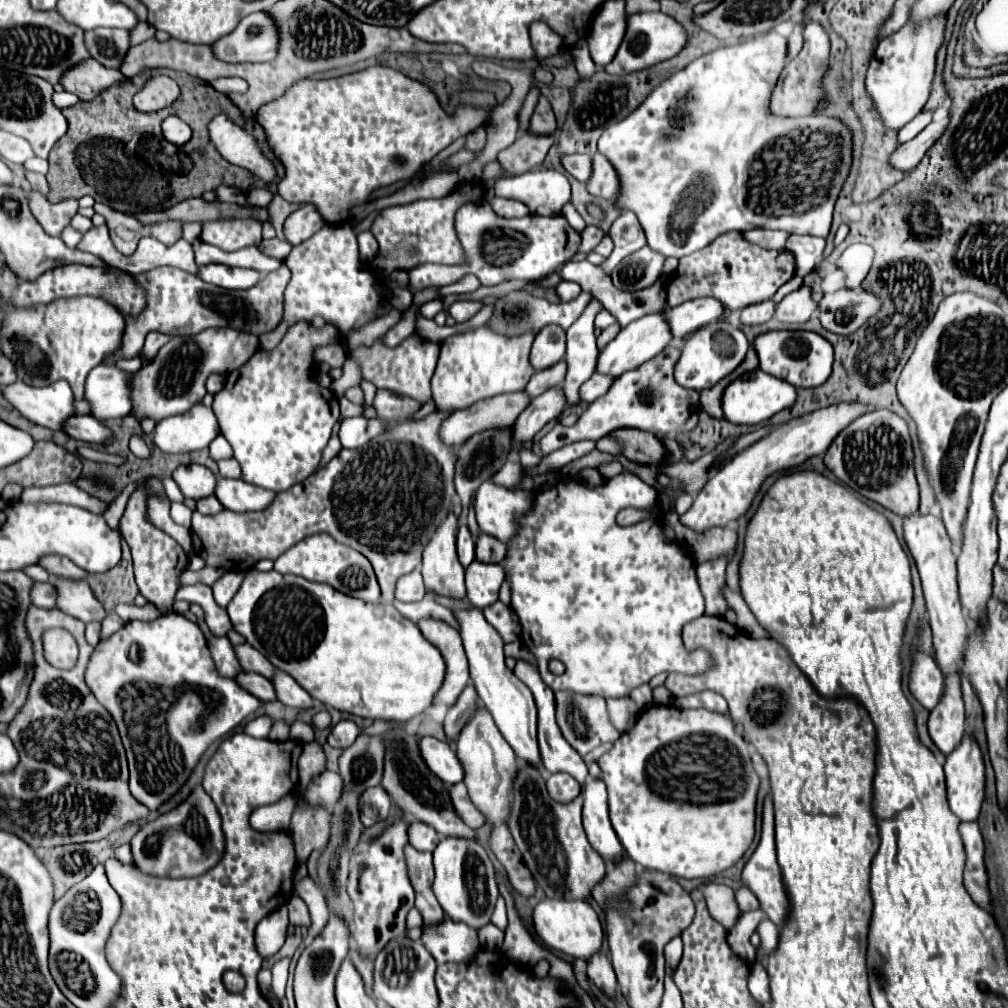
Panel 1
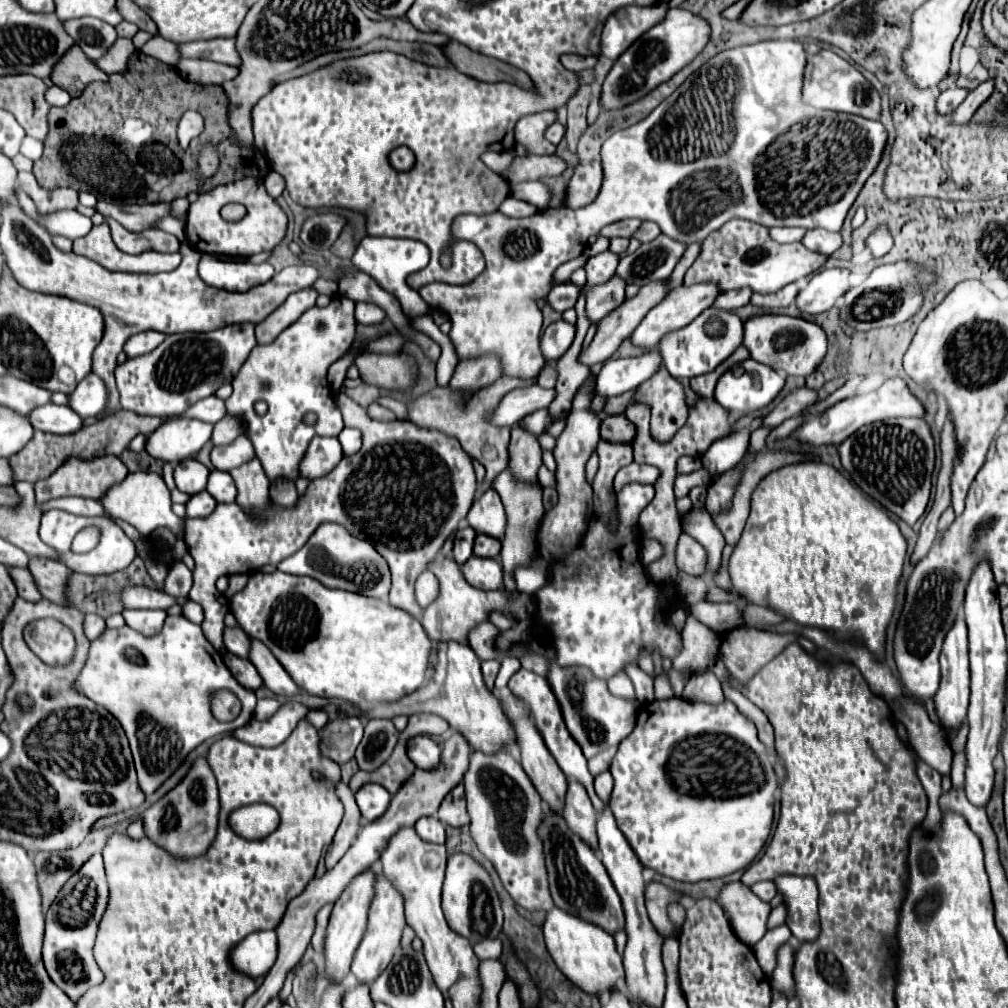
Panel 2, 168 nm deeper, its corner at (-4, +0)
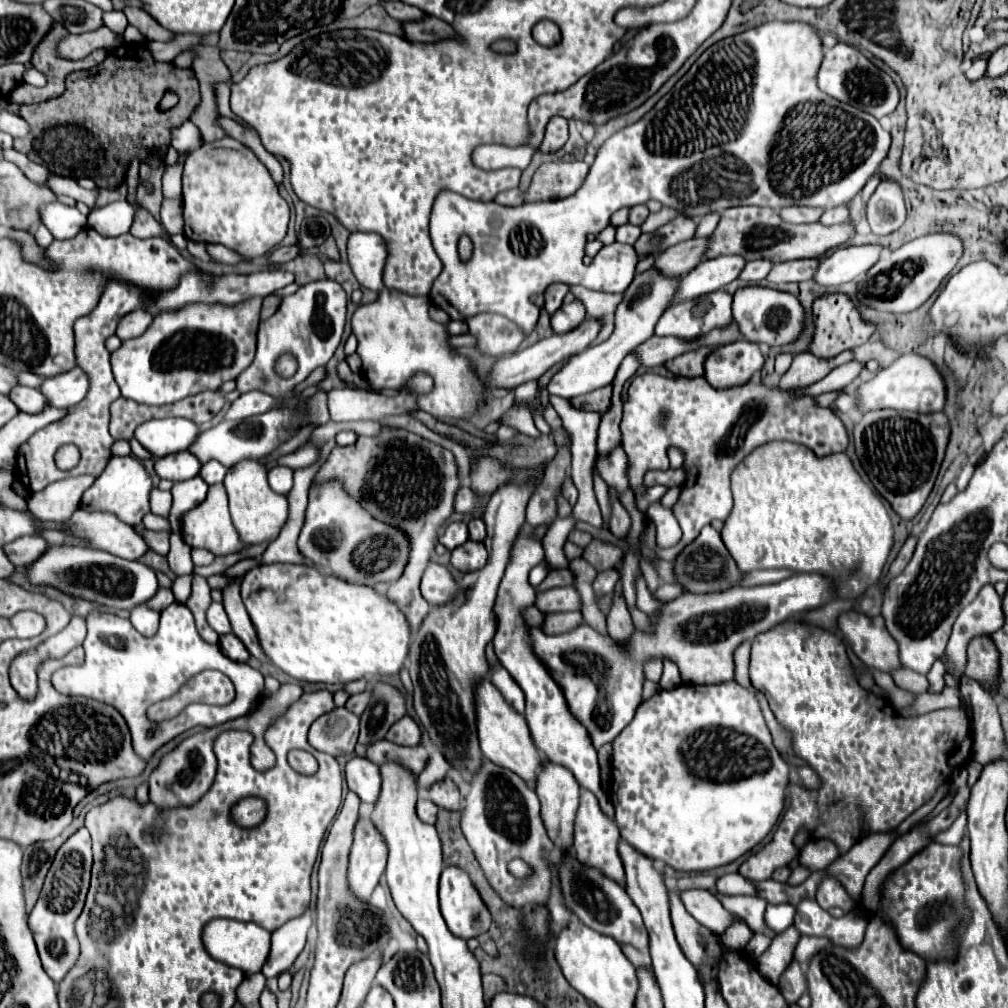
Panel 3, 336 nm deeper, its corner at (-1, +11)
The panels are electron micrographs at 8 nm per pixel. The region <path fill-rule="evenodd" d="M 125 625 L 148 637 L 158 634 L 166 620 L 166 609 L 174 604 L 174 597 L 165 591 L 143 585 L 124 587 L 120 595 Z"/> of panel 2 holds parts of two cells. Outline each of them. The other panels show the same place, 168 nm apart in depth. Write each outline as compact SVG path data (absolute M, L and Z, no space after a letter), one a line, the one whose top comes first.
M143 585L124 587L120 595L123 610L166 610L174 604L174 597L165 591Z
M125 609L121 615L124 617L125 625L148 637L154 636L162 630L167 616L165 610L138 609Z

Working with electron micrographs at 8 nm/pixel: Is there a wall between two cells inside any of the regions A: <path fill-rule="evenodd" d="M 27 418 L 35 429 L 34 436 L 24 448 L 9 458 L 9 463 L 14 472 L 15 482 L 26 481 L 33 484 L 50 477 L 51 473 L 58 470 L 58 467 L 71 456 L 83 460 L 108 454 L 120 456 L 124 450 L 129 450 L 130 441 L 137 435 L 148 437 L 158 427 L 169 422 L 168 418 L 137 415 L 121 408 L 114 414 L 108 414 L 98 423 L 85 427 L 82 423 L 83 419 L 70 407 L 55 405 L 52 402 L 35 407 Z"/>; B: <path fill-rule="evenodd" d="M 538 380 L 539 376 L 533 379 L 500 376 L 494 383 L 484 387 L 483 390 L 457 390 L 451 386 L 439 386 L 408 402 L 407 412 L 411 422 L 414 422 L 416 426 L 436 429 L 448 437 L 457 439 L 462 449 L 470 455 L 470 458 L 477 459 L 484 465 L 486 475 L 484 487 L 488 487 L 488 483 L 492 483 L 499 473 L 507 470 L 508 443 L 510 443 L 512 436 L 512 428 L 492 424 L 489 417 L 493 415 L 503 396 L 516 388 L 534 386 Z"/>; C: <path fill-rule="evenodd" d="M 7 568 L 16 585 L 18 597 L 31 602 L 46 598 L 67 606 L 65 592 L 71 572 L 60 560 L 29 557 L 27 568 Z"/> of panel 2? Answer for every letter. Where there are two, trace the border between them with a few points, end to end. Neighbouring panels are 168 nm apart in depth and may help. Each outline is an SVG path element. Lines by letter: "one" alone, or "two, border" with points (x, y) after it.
A: two, border (82, 425), (78, 430), (67, 434), (54, 434), (52, 432), (35, 430)
B: one
C: two, border (27, 567), (36, 589), (43, 597)

